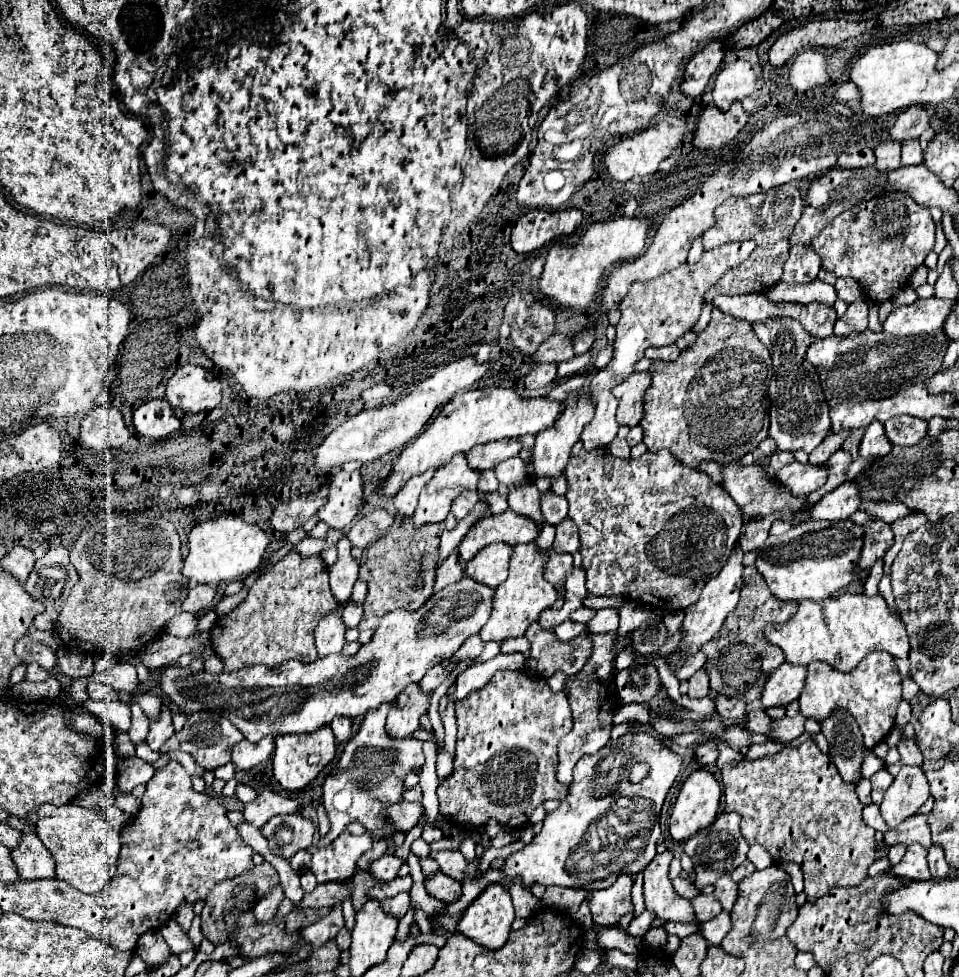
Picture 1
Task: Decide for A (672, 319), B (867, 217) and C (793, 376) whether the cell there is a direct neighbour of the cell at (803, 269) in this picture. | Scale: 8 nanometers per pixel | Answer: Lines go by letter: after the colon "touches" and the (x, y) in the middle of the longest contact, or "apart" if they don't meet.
A: apart
B: touches (816, 255)
C: apart

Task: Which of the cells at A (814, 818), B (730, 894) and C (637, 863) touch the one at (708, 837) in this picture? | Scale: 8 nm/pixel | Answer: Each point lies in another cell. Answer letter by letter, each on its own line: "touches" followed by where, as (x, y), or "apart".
A: touches (739, 825)
B: touches (721, 876)
C: apart

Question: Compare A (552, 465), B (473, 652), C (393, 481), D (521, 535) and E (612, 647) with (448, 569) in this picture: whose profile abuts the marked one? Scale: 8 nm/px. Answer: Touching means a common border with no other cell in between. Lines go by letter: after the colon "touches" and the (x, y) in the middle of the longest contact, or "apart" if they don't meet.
A: apart
B: apart
C: apart
D: touches (458, 559)
E: apart

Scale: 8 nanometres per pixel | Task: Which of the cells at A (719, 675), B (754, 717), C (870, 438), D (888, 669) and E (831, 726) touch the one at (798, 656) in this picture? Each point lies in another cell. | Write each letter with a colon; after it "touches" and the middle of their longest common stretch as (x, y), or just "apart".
A: touches (779, 621)
B: apart
C: apart
D: touches (856, 666)
E: apart

